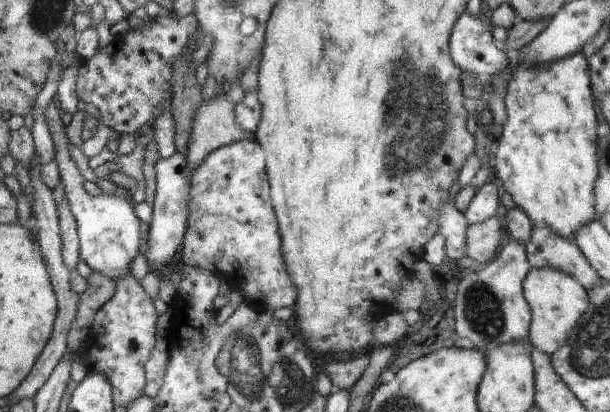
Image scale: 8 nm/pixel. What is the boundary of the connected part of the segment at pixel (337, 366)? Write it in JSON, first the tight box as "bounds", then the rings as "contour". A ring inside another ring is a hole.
{"bounds":[324,356,369,391],"contour":[[[366,356],[360,358],[350,358],[346,362],[340,360],[330,360],[324,370],[330,378],[334,389],[351,391],[353,386],[360,380],[362,373],[368,366],[369,359]]]}

